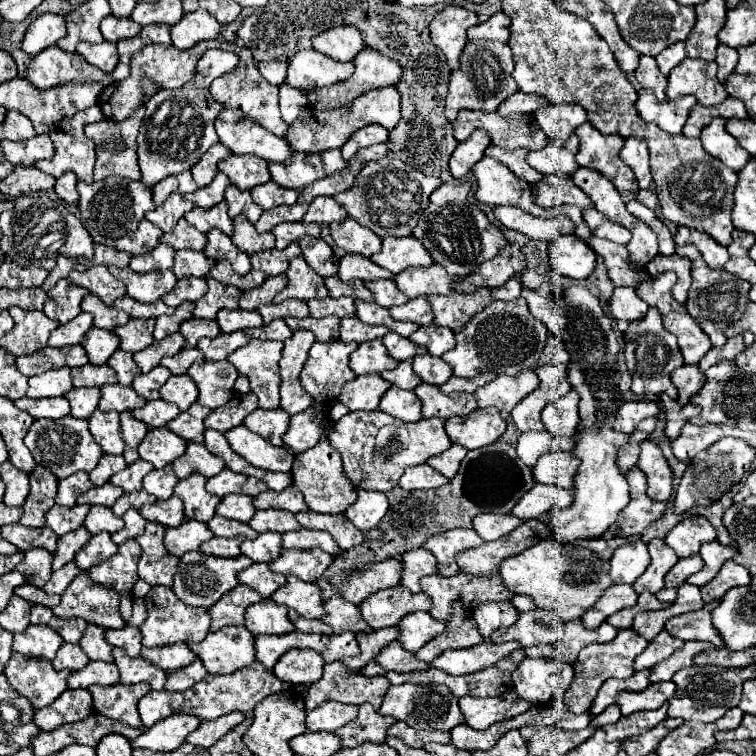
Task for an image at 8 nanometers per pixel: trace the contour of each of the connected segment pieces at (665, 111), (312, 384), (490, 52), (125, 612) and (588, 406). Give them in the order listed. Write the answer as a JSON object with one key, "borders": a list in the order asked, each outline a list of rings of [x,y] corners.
{"borders":[[[[640,90],[636,100],[636,110],[644,122],[654,122],[668,134],[680,134],[688,118],[688,112],[694,104],[696,104],[694,96],[682,96],[678,100],[658,102],[654,92]]],[[[314,342],[300,376],[302,388],[318,402],[334,402],[342,386],[356,378],[348,366],[348,356],[356,348],[354,342]]],[[[468,42],[462,56],[460,56],[460,68],[450,74],[450,88],[446,96],[446,118],[450,122],[456,120],[458,110],[484,110],[494,112],[508,96],[518,92],[518,86],[512,78],[514,62],[512,62],[512,50],[502,50],[502,42]]],[[[126,540],[124,544],[118,546],[118,552],[112,558],[88,570],[88,576],[92,578],[92,582],[120,594],[120,616],[124,620],[128,620],[132,614],[132,602],[134,602],[132,586],[138,580],[138,574],[136,574],[138,560],[140,560],[138,542]]],[[[572,284],[564,290],[564,296],[560,300],[556,300],[554,296],[540,296],[532,290],[524,290],[522,296],[528,300],[530,312],[542,320],[548,330],[560,338],[560,342],[564,344],[564,348],[570,354],[570,366],[568,366],[568,382],[572,386],[572,390],[576,390],[580,394],[580,426],[578,432],[574,434],[574,442],[576,448],[572,450],[574,456],[578,456],[582,460],[580,468],[578,468],[578,476],[574,482],[574,504],[568,506],[566,510],[552,510],[548,512],[548,520],[546,526],[551,532],[551,536],[558,540],[562,546],[574,544],[578,538],[598,538],[602,536],[608,526],[616,520],[618,512],[628,504],[628,484],[624,474],[618,468],[618,452],[622,446],[628,444],[630,436],[628,434],[620,434],[614,432],[612,422],[616,418],[618,408],[622,406],[622,398],[620,398],[620,390],[614,382],[614,374],[618,372],[618,354],[620,354],[620,344],[618,344],[618,336],[614,332],[614,324],[616,320],[604,310],[604,306],[600,304],[600,300],[584,286]]]]}

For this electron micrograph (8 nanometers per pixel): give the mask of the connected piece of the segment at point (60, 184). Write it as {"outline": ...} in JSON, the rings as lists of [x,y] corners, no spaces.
{"outline":[[[66,172],[66,174],[62,174],[58,180],[56,180],[56,186],[54,186],[54,190],[56,190],[56,194],[58,194],[58,198],[62,198],[64,202],[68,202],[70,206],[76,206],[78,204],[78,190],[76,190],[76,176],[72,174],[72,172]]]}

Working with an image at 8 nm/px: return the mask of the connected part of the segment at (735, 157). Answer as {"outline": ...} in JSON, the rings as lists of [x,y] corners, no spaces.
{"outline":[[[714,118],[702,130],[700,140],[702,140],[708,154],[722,160],[734,172],[738,172],[740,168],[746,166],[750,156],[746,156],[746,152],[742,152],[742,148],[738,148],[738,140],[734,140],[734,136],[730,136],[724,126],[726,126],[726,120]]]}

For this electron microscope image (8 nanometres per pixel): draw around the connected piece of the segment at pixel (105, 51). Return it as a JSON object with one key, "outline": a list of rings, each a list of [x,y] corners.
{"outline":[[[80,42],[76,52],[84,56],[84,60],[104,72],[112,72],[114,66],[118,64],[118,50],[116,44],[112,42],[100,42],[100,44],[90,44],[90,42]]]}

